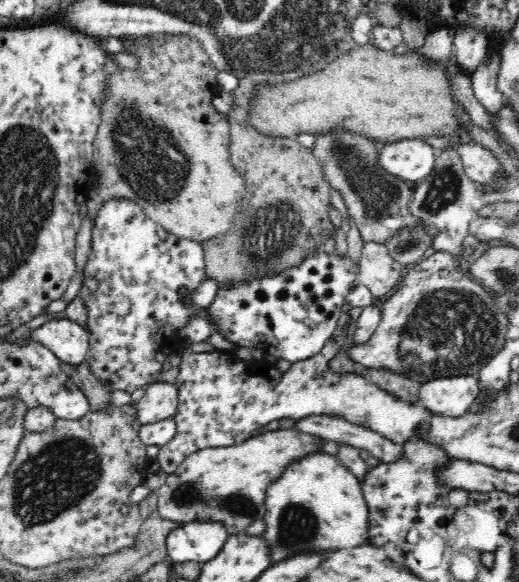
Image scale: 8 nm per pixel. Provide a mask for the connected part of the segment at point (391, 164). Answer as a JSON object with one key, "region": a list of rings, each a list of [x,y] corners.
{"region":[[[422,137],[386,143],[378,163],[412,186],[426,180],[435,168],[435,149]]]}

